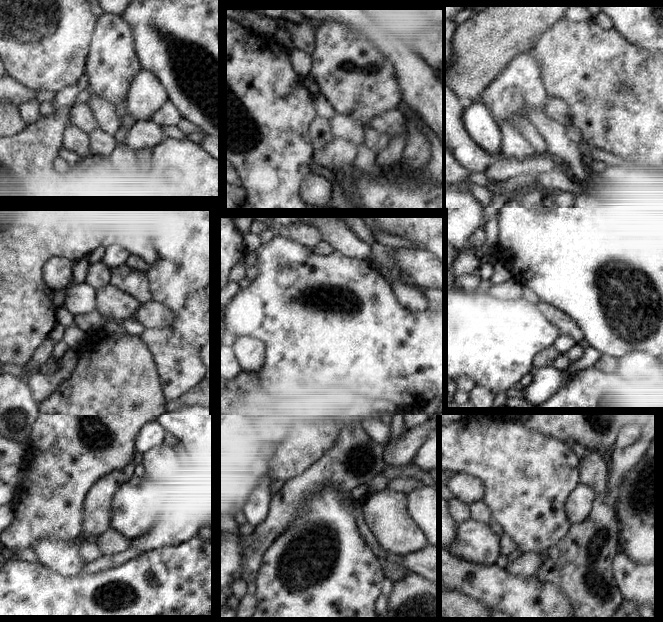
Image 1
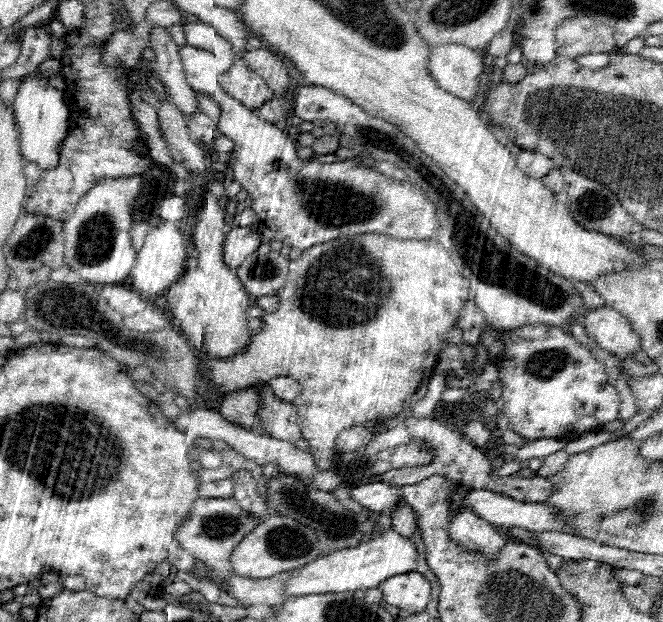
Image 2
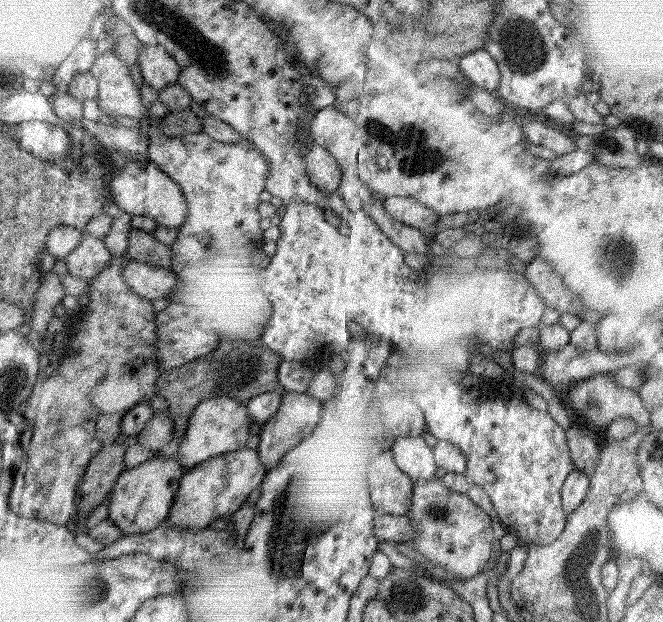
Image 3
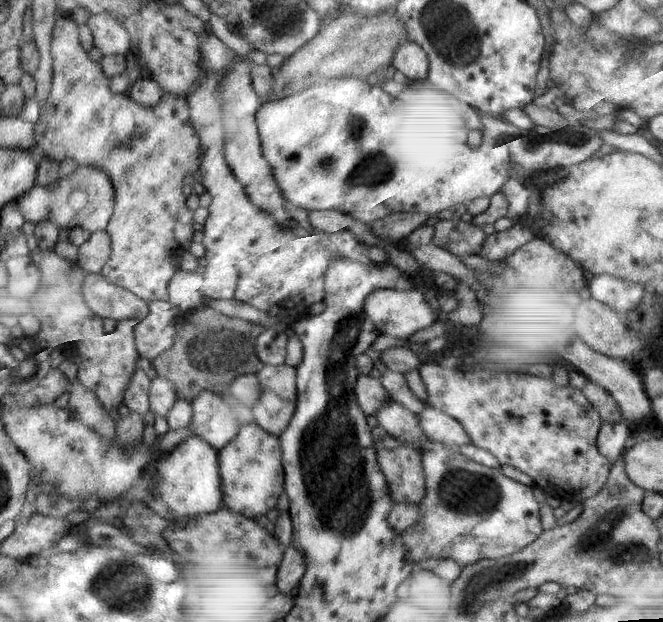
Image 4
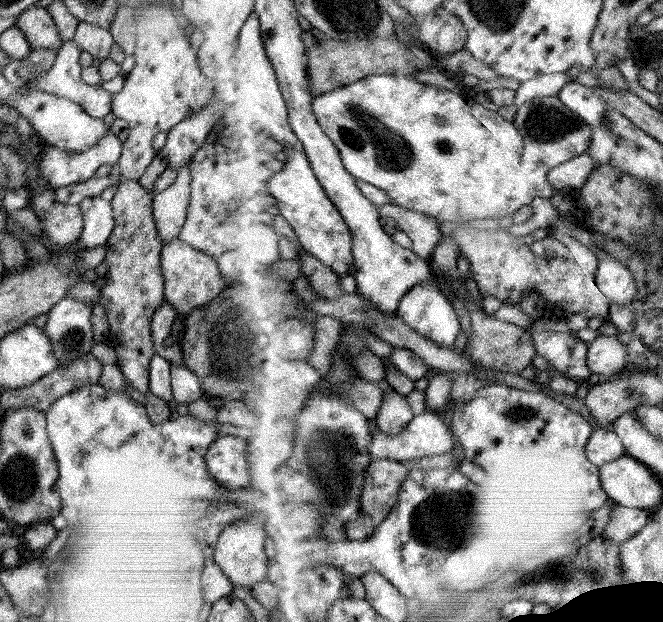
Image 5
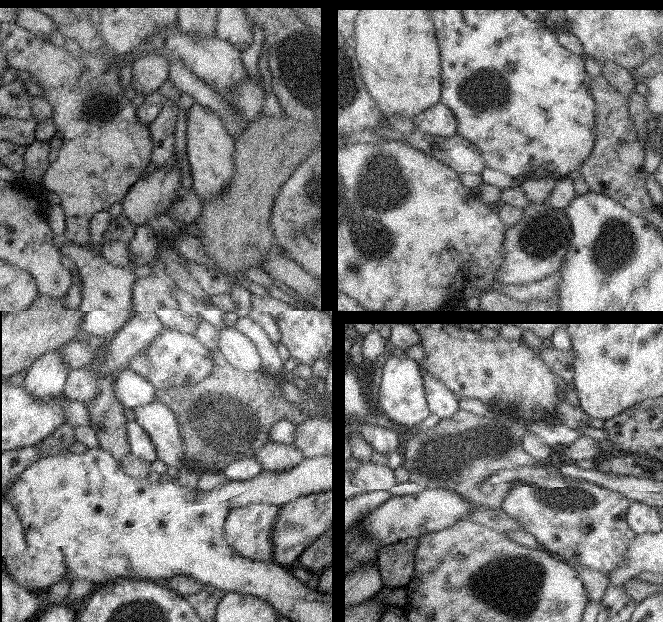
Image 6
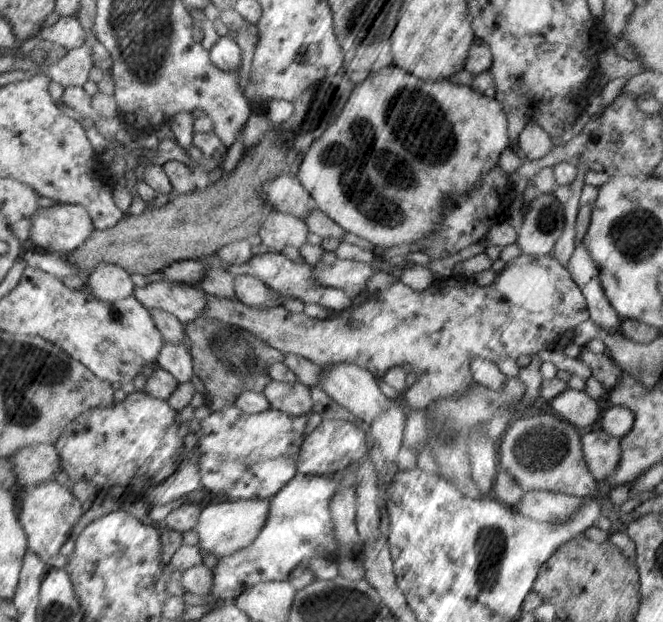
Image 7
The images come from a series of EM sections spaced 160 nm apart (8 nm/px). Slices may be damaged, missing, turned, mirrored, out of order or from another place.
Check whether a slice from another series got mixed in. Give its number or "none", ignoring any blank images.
2

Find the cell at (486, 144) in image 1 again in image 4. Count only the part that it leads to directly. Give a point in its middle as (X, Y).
(410, 60)

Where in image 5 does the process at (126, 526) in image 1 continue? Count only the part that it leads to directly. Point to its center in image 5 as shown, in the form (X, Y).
(229, 459)

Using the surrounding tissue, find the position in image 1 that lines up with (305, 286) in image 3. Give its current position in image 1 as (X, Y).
(292, 311)

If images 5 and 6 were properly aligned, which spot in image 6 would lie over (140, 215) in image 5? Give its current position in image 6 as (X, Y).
(93, 293)

